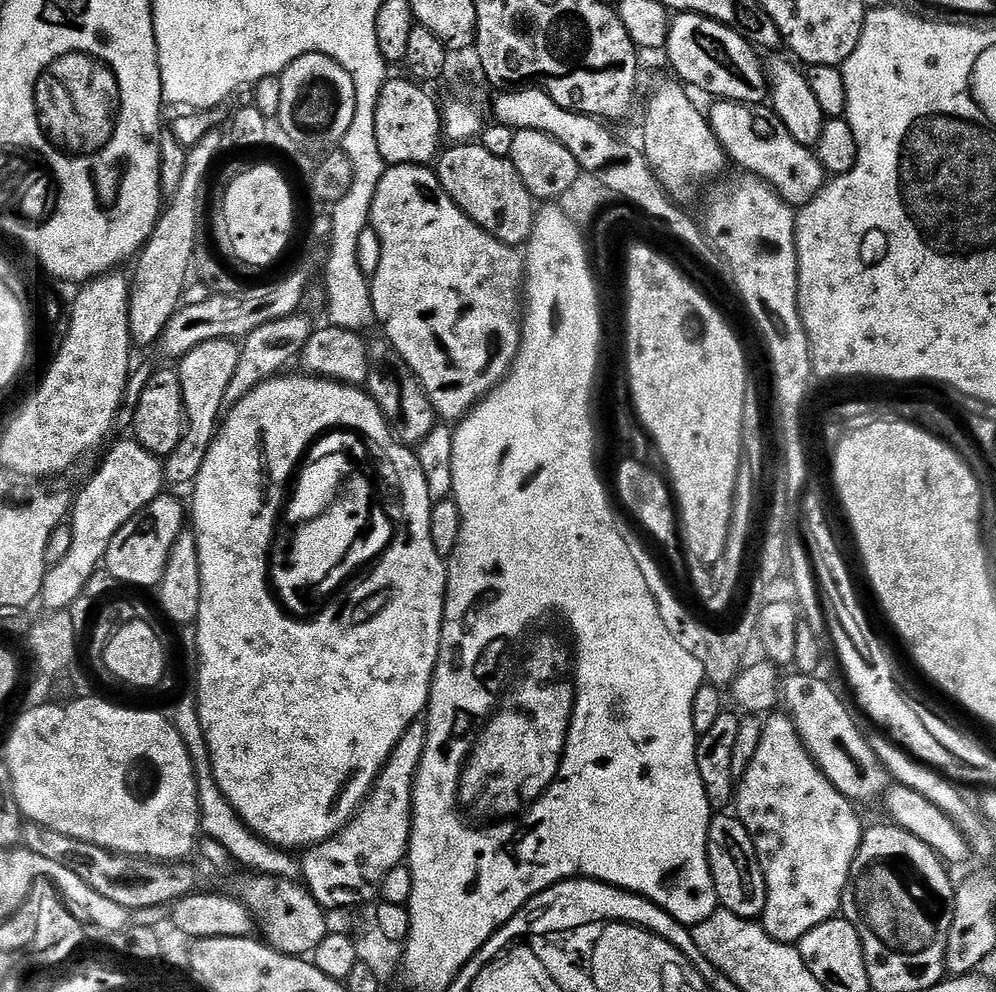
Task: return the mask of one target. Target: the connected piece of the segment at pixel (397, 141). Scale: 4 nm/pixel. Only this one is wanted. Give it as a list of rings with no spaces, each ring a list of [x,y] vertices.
[[[392,78],[384,85],[384,93],[380,96],[380,109],[376,112],[376,133],[380,153],[389,165],[428,166],[441,155],[440,138],[442,140],[444,132],[442,108],[439,103],[436,105],[435,98],[424,88],[427,87],[408,78]]]

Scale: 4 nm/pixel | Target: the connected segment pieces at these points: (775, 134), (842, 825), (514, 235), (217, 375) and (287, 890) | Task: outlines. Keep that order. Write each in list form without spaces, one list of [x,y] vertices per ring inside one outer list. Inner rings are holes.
[[[717,99],[713,104],[716,105],[712,112],[707,113],[708,122],[731,163],[733,160],[747,173],[761,176],[785,202],[793,206],[807,206],[820,196],[826,187],[826,173],[819,155],[794,140],[794,135],[790,134],[777,112],[768,106],[735,104],[733,100]]]
[[[772,714],[767,720],[760,745],[752,756],[752,765],[739,781],[734,812],[754,838],[766,874],[768,906],[762,917],[762,926],[781,944],[795,945],[819,924],[839,913],[836,911],[844,900],[844,891],[847,888],[849,891],[866,828],[860,825],[857,805],[828,781],[824,771],[812,759],[791,716]]]
[[[464,142],[459,146],[452,146],[452,149],[447,152],[448,149],[439,157],[438,175],[442,186],[448,191],[452,200],[467,213],[479,228],[486,230],[503,244],[527,245],[528,241],[532,239],[532,231],[536,226],[538,204],[530,194],[530,190],[522,182],[522,178],[511,159],[503,160],[490,154],[490,150],[486,150],[483,143],[480,142]]]
[[[222,339],[207,341],[197,346],[179,361],[178,375],[180,383],[184,385],[186,420],[190,425],[190,431],[180,448],[167,457],[166,476],[171,483],[173,480],[176,484],[191,485],[201,479],[200,471],[202,473],[205,471],[209,461],[208,448],[218,435],[218,425],[222,420],[220,411],[224,408],[224,399],[230,396],[232,379],[240,366],[241,359],[241,349],[231,339]]]
[[[252,874],[247,877],[249,880],[241,886],[238,891],[239,899],[243,900],[252,909],[255,919],[264,923],[263,939],[277,952],[284,952],[287,956],[299,956],[308,958],[315,953],[316,948],[322,946],[322,942],[330,935],[328,920],[325,909],[320,907],[319,902],[312,897],[311,892],[303,883],[296,880],[283,880],[277,876],[261,876]]]

